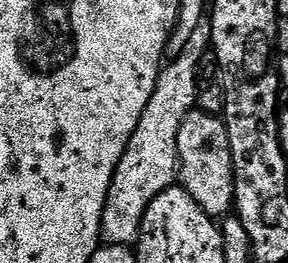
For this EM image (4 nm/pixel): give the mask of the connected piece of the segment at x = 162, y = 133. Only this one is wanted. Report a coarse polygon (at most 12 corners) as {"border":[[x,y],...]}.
{"border":[[209,22],[158,73],[102,214],[102,239],[137,244],[148,205],[180,175]]}

